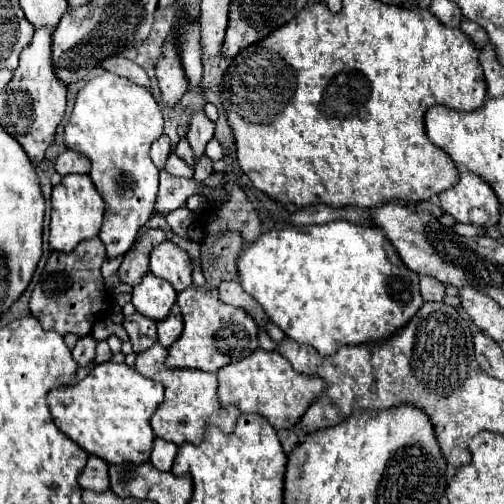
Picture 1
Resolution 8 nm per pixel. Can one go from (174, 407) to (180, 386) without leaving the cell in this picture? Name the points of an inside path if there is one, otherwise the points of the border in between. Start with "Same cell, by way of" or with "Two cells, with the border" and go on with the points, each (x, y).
Same cell, by way of (181, 398)

